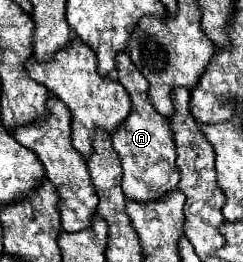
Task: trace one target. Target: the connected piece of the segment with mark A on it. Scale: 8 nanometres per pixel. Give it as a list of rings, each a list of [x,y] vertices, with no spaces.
[[[127,53],[119,55],[117,61],[117,81],[127,89],[131,97],[131,113],[121,123],[117,133],[113,135],[113,147],[121,157],[123,167],[123,191],[127,199],[137,203],[149,203],[163,199],[169,191],[177,189],[179,183],[179,169],[175,165],[177,153],[175,153],[175,141],[169,127],[167,117],[159,115],[149,99],[149,81],[141,75],[141,71],[133,65]]]

